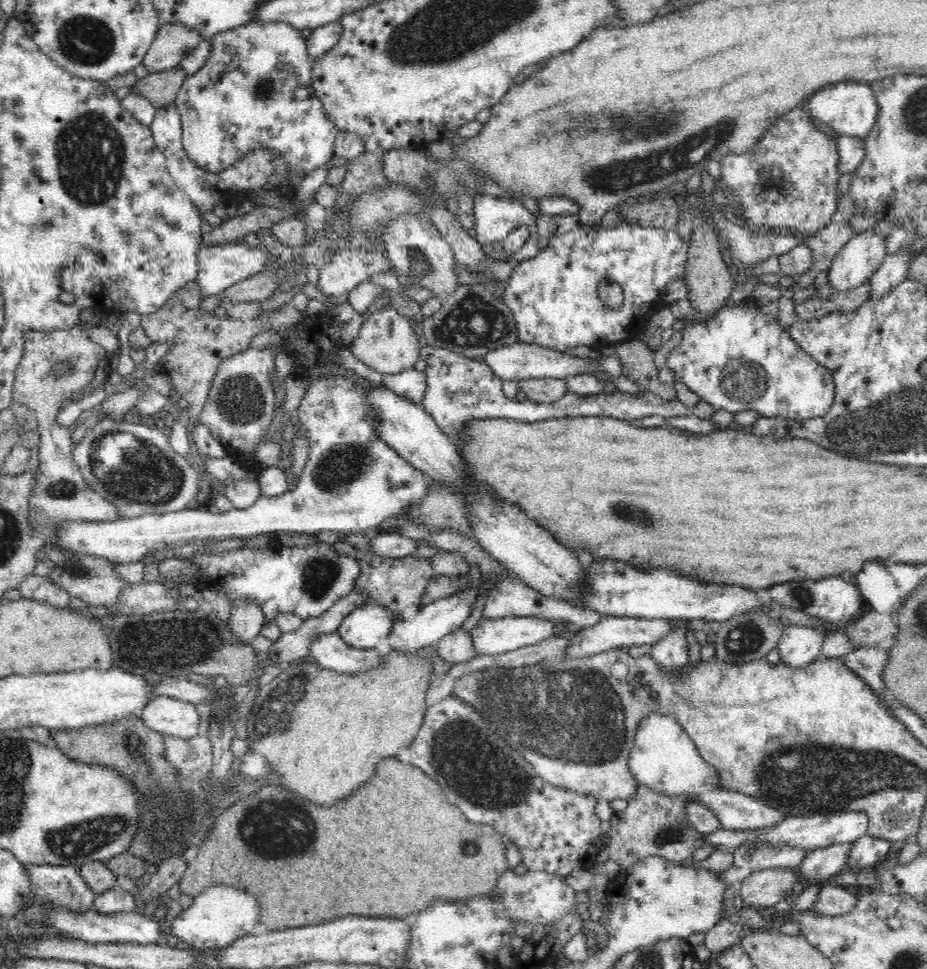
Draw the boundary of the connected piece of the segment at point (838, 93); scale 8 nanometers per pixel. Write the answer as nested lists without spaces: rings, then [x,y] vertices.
[[[842,81],[822,87],[807,98],[806,108],[813,120],[827,124],[833,133],[862,139],[874,126],[879,109],[870,83],[861,81]]]

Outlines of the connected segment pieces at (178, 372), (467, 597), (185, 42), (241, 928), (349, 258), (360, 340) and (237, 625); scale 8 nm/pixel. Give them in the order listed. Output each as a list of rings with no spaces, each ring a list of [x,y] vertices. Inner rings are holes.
[[[190,281],[182,290],[178,290],[165,306],[152,314],[142,315],[141,318],[141,327],[151,344],[175,341],[172,350],[161,358],[158,371],[166,374],[173,388],[190,403],[187,416],[191,424],[199,421],[200,410],[209,396],[213,378],[219,364],[225,358],[250,348],[250,339],[258,333],[268,330],[283,335],[285,328],[292,327],[303,320],[301,312],[298,312],[290,302],[278,311],[270,314],[262,313],[252,320],[232,320],[227,315],[222,320],[217,320],[214,312],[200,311],[198,306],[204,298],[200,295],[197,281]]]
[[[472,583],[466,590],[460,590],[460,594],[450,594],[446,598],[440,598],[436,602],[423,605],[418,614],[410,620],[398,619],[393,625],[383,648],[394,653],[414,653],[427,651],[430,646],[436,646],[444,636],[460,630],[462,623],[470,616],[472,604],[476,600],[478,591]]]
[[[182,23],[160,24],[143,60],[149,73],[176,68],[185,54],[204,38]]]
[[[214,886],[196,896],[188,910],[183,910],[170,925],[163,927],[163,934],[191,950],[217,949],[229,945],[239,936],[251,933],[260,923],[259,916],[260,910],[254,896],[233,886]]]
[[[343,248],[320,266],[318,290],[326,297],[341,297],[352,292],[369,276],[386,270],[389,262],[380,251],[370,248]]]
[[[381,304],[364,319],[358,336],[351,342],[349,349],[356,359],[380,374],[398,374],[403,370],[414,369],[420,347],[412,337],[415,336],[412,325],[413,320],[399,315],[391,306]]]
[[[238,598],[231,608],[229,627],[240,645],[248,645],[261,634],[263,612],[260,605],[249,598]]]

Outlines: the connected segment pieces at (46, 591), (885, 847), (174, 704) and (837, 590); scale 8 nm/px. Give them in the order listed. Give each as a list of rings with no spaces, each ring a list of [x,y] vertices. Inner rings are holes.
[[[35,573],[30,574],[28,578],[26,577],[18,590],[21,598],[24,599],[43,601],[56,608],[69,608],[70,606],[70,595],[66,590],[61,586],[56,586],[47,577]]]
[[[862,835],[852,843],[844,870],[857,872],[875,868],[877,862],[884,861],[886,854],[890,852],[890,843],[890,840]]]
[[[154,697],[141,714],[141,719],[148,728],[162,735],[192,738],[203,733],[195,706],[176,698]]]
[[[838,576],[820,578],[820,580],[790,580],[790,582],[770,585],[767,590],[774,602],[782,606],[790,606],[799,614],[806,613],[826,623],[851,623],[852,618],[860,612],[864,599],[855,582],[850,582],[850,580],[844,582]]]

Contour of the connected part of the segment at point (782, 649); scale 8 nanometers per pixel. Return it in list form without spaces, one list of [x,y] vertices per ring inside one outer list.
[[[798,622],[785,626],[777,648],[784,665],[790,669],[802,669],[821,658],[823,643],[824,636]]]

